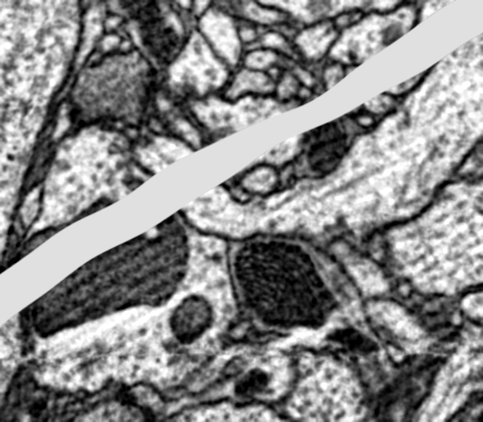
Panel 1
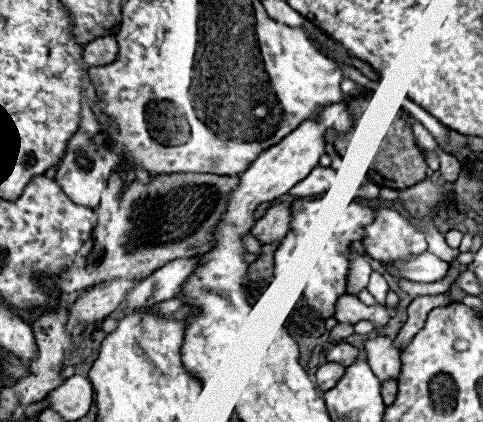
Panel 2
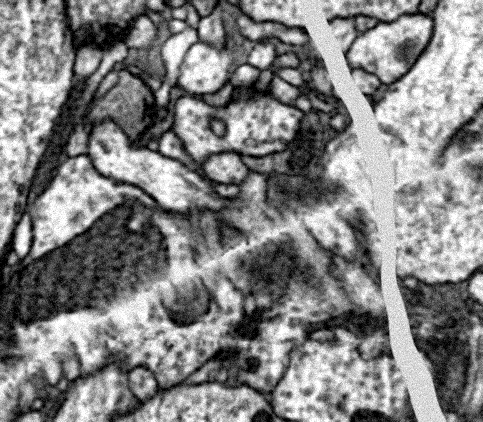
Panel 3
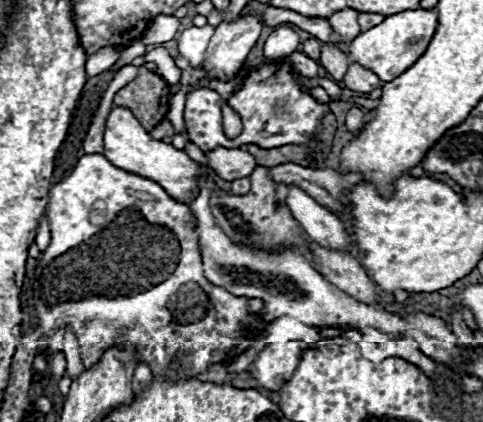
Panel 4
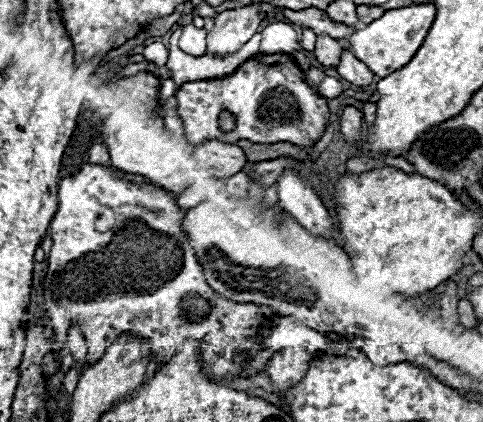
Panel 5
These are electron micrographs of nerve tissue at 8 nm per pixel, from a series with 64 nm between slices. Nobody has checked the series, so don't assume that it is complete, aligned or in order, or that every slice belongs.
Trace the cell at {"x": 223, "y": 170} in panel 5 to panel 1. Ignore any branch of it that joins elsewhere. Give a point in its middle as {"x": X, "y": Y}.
{"x": 259, "y": 180}

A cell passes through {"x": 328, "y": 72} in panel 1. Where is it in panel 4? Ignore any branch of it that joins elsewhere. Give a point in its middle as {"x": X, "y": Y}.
{"x": 334, "y": 60}

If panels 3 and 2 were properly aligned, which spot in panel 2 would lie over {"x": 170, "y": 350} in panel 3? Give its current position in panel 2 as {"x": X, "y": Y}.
{"x": 125, "y": 90}

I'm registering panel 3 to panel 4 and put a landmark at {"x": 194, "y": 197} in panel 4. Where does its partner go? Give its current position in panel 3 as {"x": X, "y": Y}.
{"x": 182, "y": 203}

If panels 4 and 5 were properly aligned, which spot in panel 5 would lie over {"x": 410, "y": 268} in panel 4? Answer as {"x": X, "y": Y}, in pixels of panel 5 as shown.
{"x": 405, "y": 265}

